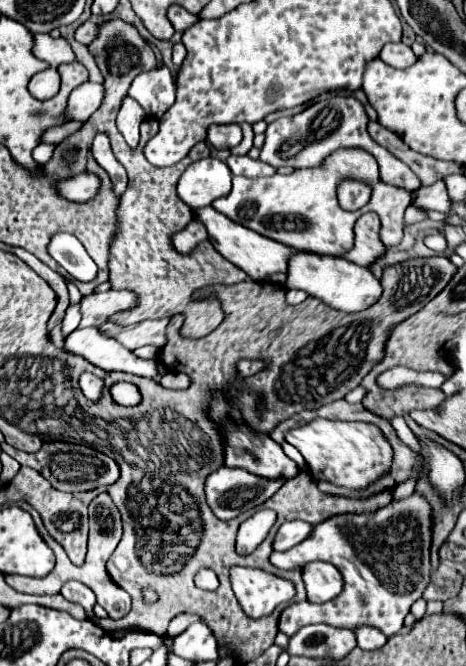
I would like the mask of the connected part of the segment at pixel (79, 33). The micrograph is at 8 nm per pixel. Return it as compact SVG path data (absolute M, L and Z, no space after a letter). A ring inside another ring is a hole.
M85 21L83 25L79 25L77 27L77 31L75 31L75 39L79 41L79 43L85 43L85 45L89 45L89 41L93 41L95 35L97 33L97 25L95 23L91 23L91 21Z

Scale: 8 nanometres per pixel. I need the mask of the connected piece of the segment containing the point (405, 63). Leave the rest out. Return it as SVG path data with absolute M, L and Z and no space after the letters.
M387 43L387 45L383 47L383 51L381 51L379 57L381 57L387 65L391 65L391 67L395 67L395 69L407 69L407 67L411 67L411 65L417 61L417 57L413 55L411 47L403 45L403 43Z

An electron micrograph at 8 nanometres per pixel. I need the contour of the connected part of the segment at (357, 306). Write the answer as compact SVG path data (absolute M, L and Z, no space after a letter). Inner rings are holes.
M299 251L289 257L289 271L287 271L285 287L291 289L287 291L289 305L297 305L305 301L305 293L309 293L311 297L321 299L329 307L335 307L345 313L363 311L381 297L381 285L367 267L355 265L353 261L347 261L343 257L317 255L311 251ZM295 289L301 289L301 291L295 291Z

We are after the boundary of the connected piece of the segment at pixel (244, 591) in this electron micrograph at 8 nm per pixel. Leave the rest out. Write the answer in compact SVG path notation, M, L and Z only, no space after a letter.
M233 567L231 583L243 611L249 617L269 615L279 603L285 603L295 595L291 581L251 567Z

